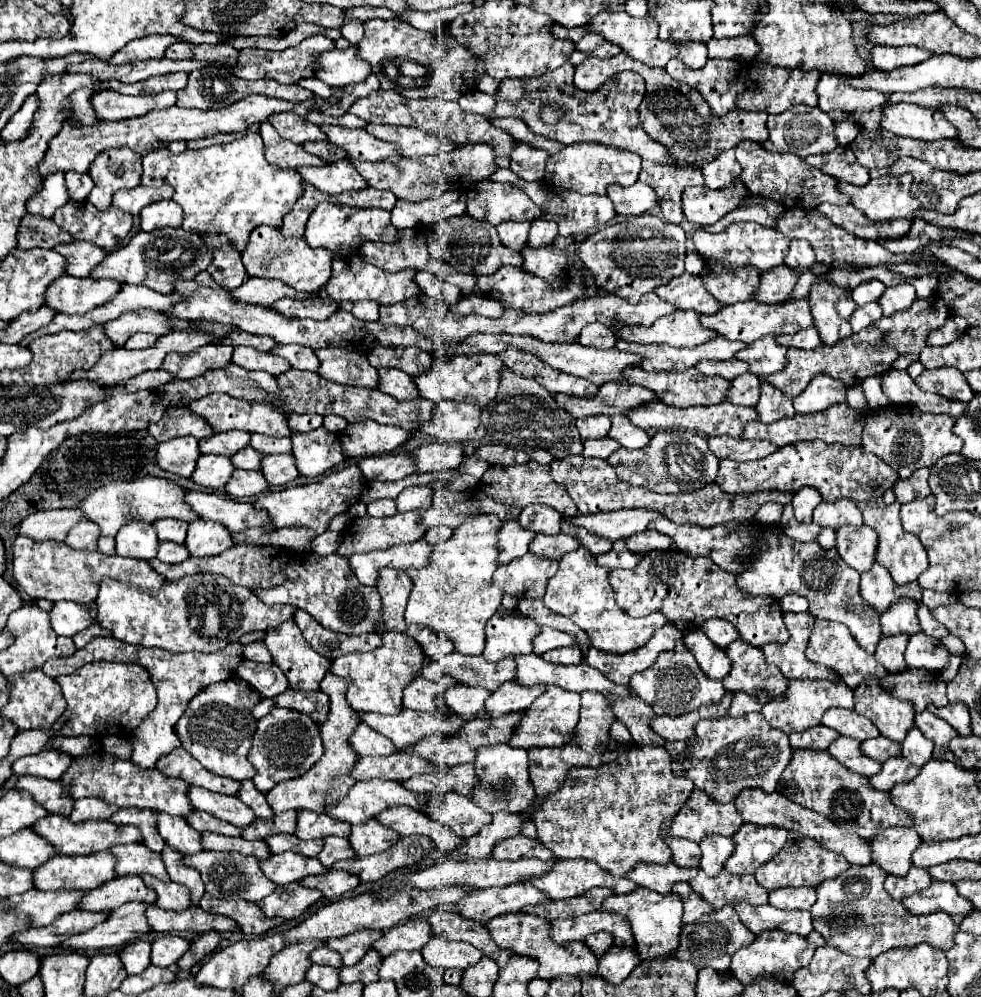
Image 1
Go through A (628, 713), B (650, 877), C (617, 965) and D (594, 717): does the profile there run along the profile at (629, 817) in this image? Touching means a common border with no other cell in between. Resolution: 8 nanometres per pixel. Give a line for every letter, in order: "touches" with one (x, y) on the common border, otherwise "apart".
A: touches (648, 745)
B: touches (647, 862)
C: apart
D: touches (567, 778)

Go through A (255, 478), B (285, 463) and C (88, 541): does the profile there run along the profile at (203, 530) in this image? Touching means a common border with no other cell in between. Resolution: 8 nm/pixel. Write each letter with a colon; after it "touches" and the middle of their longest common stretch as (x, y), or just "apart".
A: apart
B: apart
C: apart

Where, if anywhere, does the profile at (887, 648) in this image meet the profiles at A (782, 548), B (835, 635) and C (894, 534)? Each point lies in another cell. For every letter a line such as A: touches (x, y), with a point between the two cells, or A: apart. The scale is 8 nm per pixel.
A: touches (877, 644)
B: touches (882, 664)
C: apart

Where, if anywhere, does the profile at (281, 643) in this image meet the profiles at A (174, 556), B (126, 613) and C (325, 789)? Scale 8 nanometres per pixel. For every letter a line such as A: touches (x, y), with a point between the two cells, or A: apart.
A: apart
B: touches (279, 624)
C: touches (322, 679)

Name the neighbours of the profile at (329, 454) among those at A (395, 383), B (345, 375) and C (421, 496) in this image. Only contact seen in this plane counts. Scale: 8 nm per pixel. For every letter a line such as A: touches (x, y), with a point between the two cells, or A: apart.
A: apart
B: apart
C: apart

